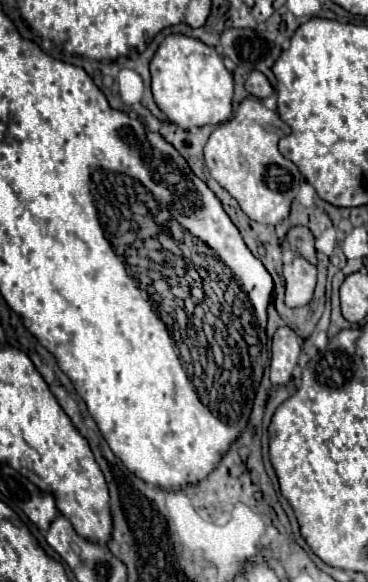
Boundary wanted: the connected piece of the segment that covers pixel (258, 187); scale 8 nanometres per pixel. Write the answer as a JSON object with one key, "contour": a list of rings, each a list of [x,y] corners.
{"contour":[[[246,97],[236,115],[218,125],[204,147],[204,159],[210,175],[238,201],[240,209],[256,223],[276,225],[290,213],[290,203],[304,183],[296,165],[278,151],[278,141],[290,133],[290,127],[276,111],[270,111],[256,97]]]}

